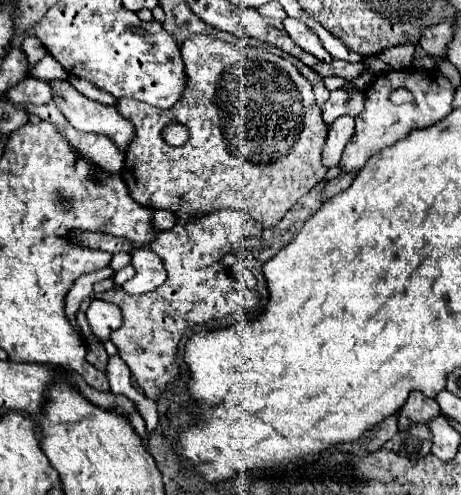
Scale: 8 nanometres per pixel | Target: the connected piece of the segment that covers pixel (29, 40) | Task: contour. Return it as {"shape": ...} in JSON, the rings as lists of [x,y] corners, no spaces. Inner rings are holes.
{"shape":[[[28,34],[28,36],[24,38],[24,46],[22,46],[22,50],[24,50],[24,54],[28,56],[30,66],[32,66],[34,62],[38,62],[38,60],[43,58],[47,53],[46,48],[40,44],[40,40],[38,40],[34,34]]]}

